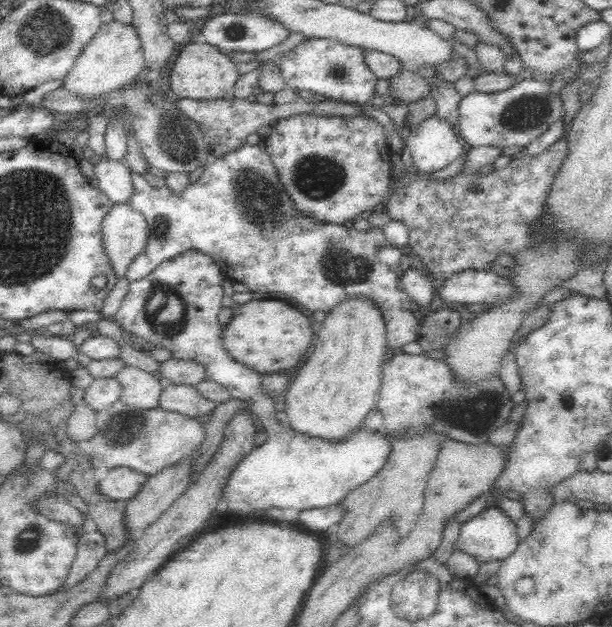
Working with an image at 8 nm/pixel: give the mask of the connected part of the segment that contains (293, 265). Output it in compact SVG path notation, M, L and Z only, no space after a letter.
M246 142L233 151L213 158L205 165L200 177L180 194L174 194L166 185L154 188L143 175L134 171L131 171L131 177L134 192L127 204L141 212L146 219L148 242L146 248L128 266L125 278L130 283L148 276L162 262L186 250L198 250L220 266L226 279L245 284L252 293L279 292L305 306L310 312L330 313L349 299L372 299L382 313L387 330L386 346L391 353L398 351L403 344L416 341L420 317L409 310L413 301L402 283L404 270L400 268L403 256L401 250L393 247L381 228L358 232L354 227L348 230L342 224L304 218L282 186L264 146Z

